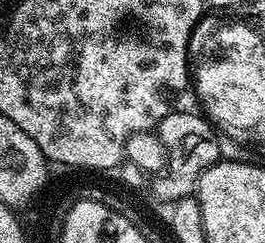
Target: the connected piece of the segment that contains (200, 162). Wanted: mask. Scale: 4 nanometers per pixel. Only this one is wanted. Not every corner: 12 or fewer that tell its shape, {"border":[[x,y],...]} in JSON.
{"border":[[202,114],[165,120],[166,168],[149,190],[166,205],[196,194],[220,162],[220,136]]}

